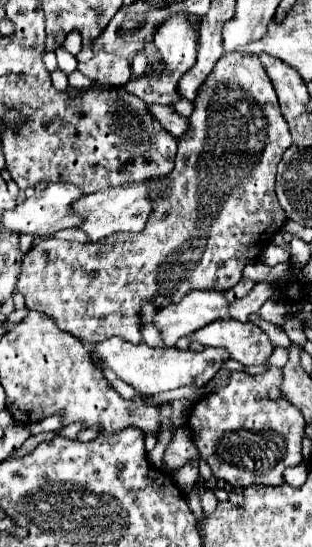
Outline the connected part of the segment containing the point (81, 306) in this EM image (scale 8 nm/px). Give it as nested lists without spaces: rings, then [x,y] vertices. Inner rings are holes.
[[[237,51],[223,55],[215,63],[211,75],[207,75],[203,87],[197,91],[195,111],[189,117],[189,131],[179,139],[175,169],[167,175],[171,181],[171,191],[155,199],[155,211],[149,217],[147,227],[141,233],[115,233],[107,239],[85,245],[55,237],[37,241],[23,257],[23,267],[17,281],[19,293],[25,297],[25,305],[55,319],[57,327],[77,339],[101,343],[117,335],[125,341],[139,343],[143,339],[139,325],[141,301],[151,301],[155,307],[163,307],[177,303],[195,289],[233,289],[241,281],[243,267],[257,259],[267,245],[271,245],[273,235],[287,221],[275,195],[275,173],[289,145],[291,133],[281,115],[277,93],[263,63],[253,55],[237,55]],[[211,131],[217,133],[219,141],[225,139],[227,151],[223,155],[213,153],[211,147],[207,147]],[[247,135],[261,135],[259,151],[247,151],[245,145],[241,145]]]

